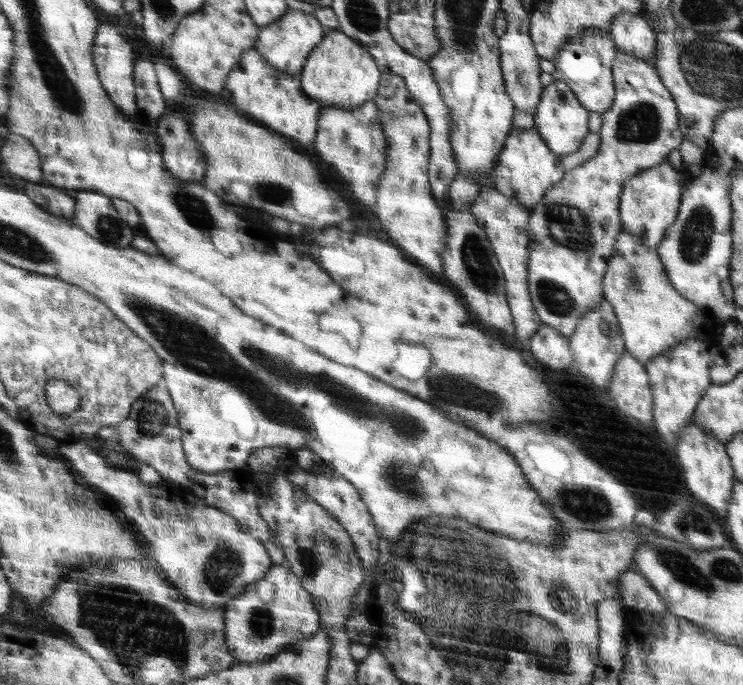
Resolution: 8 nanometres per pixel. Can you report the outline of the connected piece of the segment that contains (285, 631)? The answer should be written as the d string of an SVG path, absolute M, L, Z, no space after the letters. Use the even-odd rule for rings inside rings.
M284 565L274 566L263 580L248 584L247 590L226 606L224 636L227 637L228 652L232 652L238 664L268 662L292 644L310 638L321 628L315 601L300 584L300 578Z

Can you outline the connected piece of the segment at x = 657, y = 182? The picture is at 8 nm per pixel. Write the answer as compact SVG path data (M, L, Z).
M667 158L655 167L644 169L628 179L619 206L622 230L632 233L640 243L656 249L663 242L671 224L678 218L680 202L688 182L689 179L672 167Z

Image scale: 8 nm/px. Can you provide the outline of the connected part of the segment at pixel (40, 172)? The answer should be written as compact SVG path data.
M10 132L1 150L5 170L19 177L22 176L24 179L32 180L32 183L45 183L43 160L30 138Z

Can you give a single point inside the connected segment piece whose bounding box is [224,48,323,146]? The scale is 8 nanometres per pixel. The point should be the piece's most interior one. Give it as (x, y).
(277, 100)

